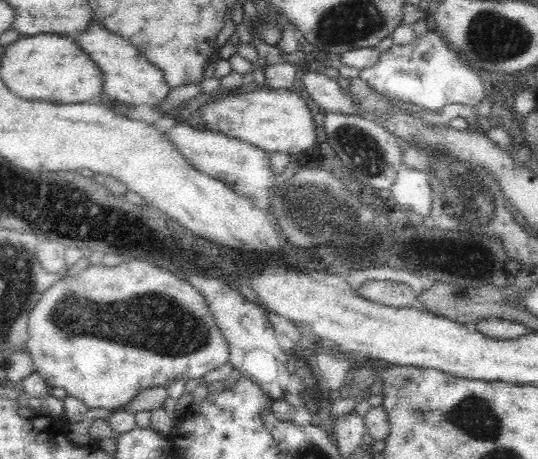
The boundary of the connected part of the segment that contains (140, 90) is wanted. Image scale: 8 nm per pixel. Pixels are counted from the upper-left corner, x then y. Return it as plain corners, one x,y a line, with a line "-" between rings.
91,19
87,29
79,31
71,37
103,72
101,89
110,99
156,108
167,97
170,85
167,85
163,79
163,72
151,64
144,53
139,52
134,45
112,31
103,28
97,20

